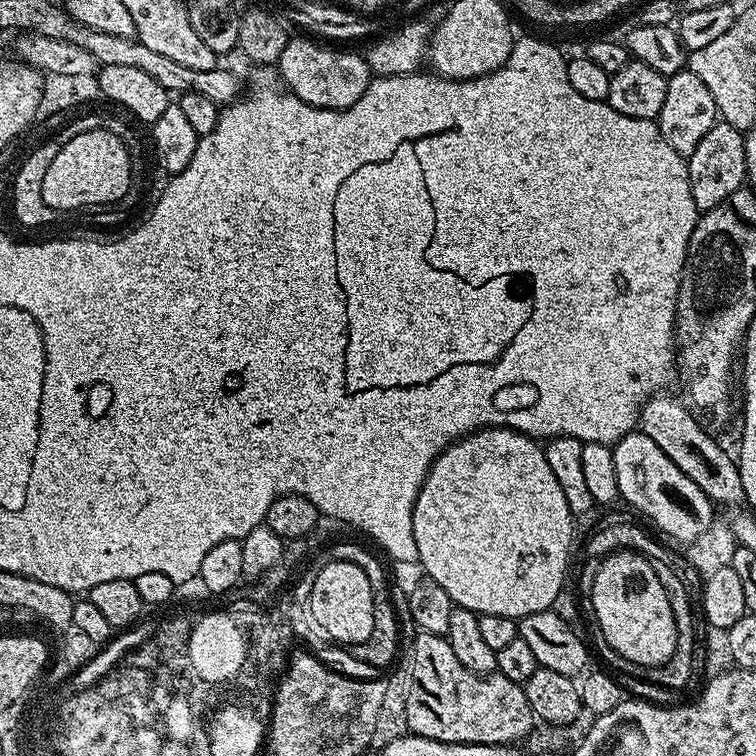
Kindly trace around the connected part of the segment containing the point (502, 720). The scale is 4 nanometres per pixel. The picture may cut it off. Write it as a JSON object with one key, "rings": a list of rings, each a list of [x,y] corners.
{"rings":[[[420,632],[415,637],[414,655],[410,675],[415,687],[424,693],[419,693],[418,702],[406,706],[406,722],[409,733],[425,736],[431,740],[441,740],[447,744],[495,744],[497,746],[511,745],[511,740],[523,741],[533,731],[534,717],[530,710],[530,702],[526,702],[523,687],[510,678],[499,674],[477,674],[466,670],[458,658],[454,658],[454,650],[447,639],[435,636],[429,632]]]}

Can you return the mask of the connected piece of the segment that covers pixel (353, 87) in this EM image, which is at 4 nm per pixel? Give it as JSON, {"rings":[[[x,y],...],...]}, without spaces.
{"rings":[[[293,35],[282,50],[278,65],[280,76],[285,80],[287,91],[302,102],[319,108],[352,108],[362,94],[366,94],[368,85],[374,79],[374,73],[368,66],[367,59],[356,52],[339,52],[339,47],[327,43],[303,40]]]}

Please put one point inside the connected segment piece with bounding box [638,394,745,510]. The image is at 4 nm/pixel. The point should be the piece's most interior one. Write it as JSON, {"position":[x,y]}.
{"position":[668,422]}

